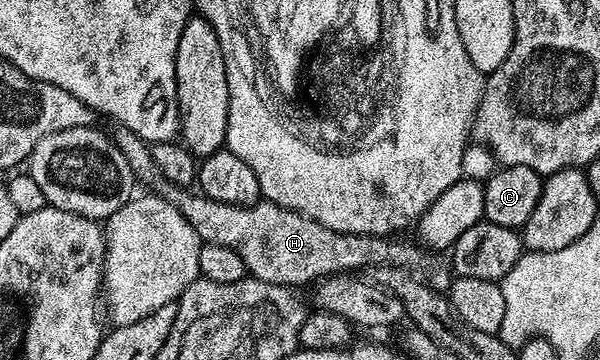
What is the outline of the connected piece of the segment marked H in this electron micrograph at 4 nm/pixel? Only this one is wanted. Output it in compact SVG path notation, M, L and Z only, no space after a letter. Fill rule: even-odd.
M114 126L112 130L113 144L119 153L123 153L123 157L127 157L127 165L131 165L134 180L138 184L146 183L149 186L146 188L152 194L175 205L175 209L187 217L191 229L195 229L202 244L214 243L235 249L235 253L243 257L246 272L254 279L262 279L280 287L301 289L304 283L316 284L327 275L361 273L370 267L395 265L442 293L448 292L453 283L453 268L444 254L401 239L405 237L343 233L327 229L327 225L319 225L319 221L268 201L250 207L236 207L223 205L223 201L211 201L196 190L176 187L167 181L167 177L163 177L163 173L159 173L159 169L155 169L150 144L126 127Z

